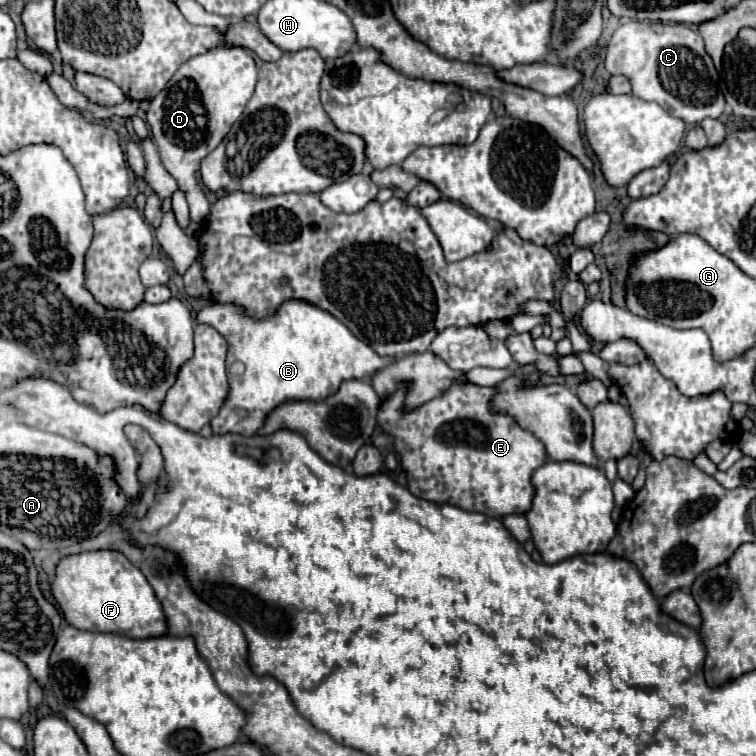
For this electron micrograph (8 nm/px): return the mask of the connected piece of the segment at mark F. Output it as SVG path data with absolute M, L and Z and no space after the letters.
M83 550L61 558L55 566L51 594L59 602L65 620L91 632L113 632L129 638L153 638L167 634L165 616L147 578L119 550Z

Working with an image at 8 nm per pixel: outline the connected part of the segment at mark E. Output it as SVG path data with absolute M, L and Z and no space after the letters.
M401 382L399 388L381 402L377 410L377 424L383 432L395 438L395 452L401 458L401 468L407 474L411 494L435 504L451 504L463 510L481 512L491 518L529 512L535 498L533 472L547 462L547 452L543 442L539 442L539 438L535 438L531 432L523 430L515 418L491 408L497 388L455 382L449 386L449 390L413 410L405 408L407 388L409 386Z

